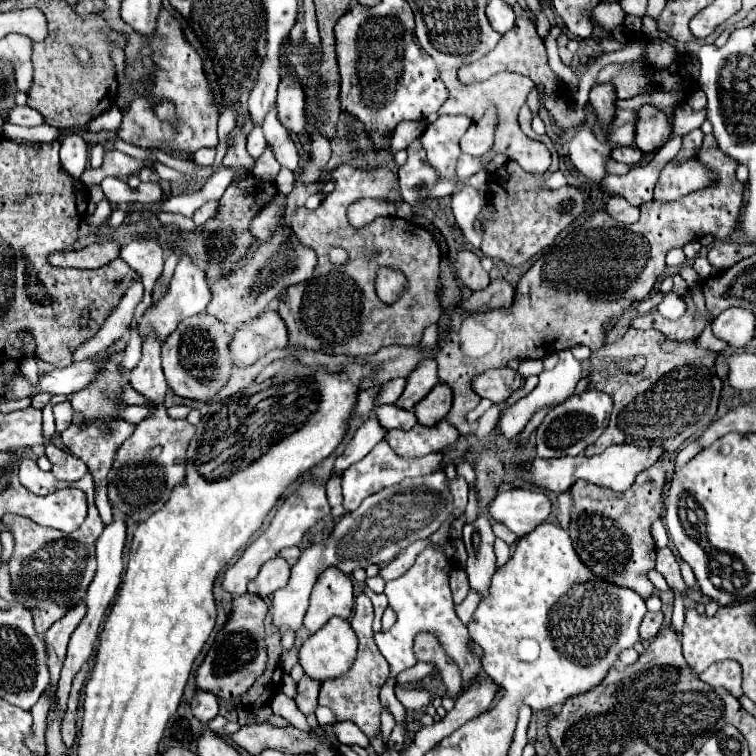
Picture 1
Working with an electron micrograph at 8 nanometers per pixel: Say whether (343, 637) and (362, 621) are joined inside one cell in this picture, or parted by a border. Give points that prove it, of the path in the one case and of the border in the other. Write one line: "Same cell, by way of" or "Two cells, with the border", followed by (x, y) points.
Two cells, with the border (321, 684), (324, 681), (345, 675), (352, 668), (356, 660), (358, 640), (349, 620)

